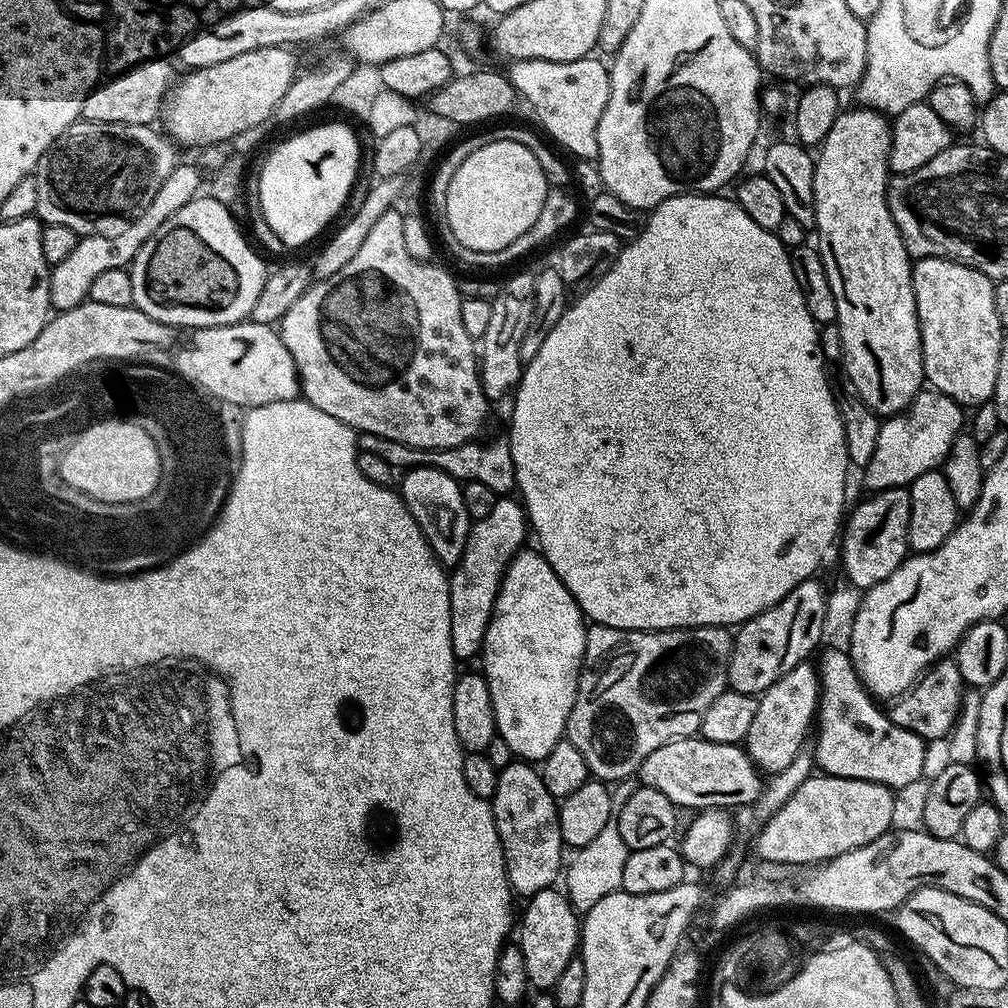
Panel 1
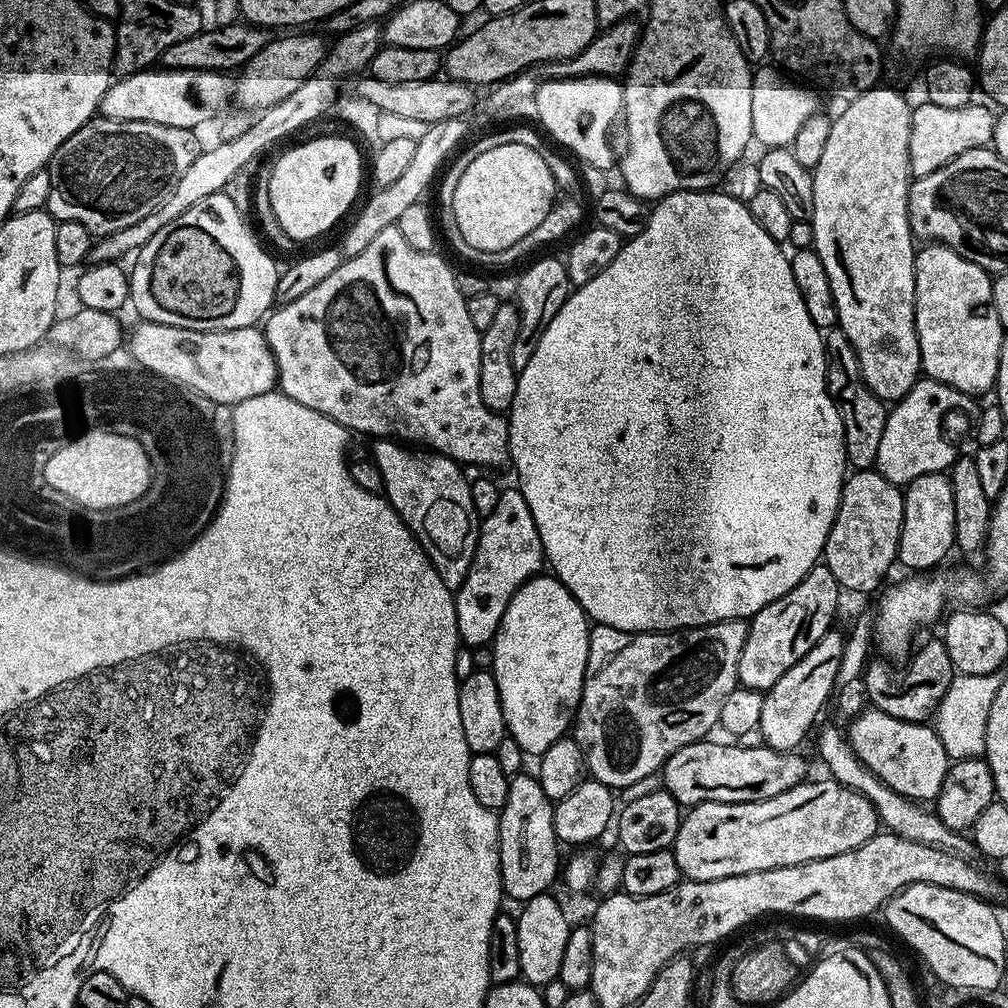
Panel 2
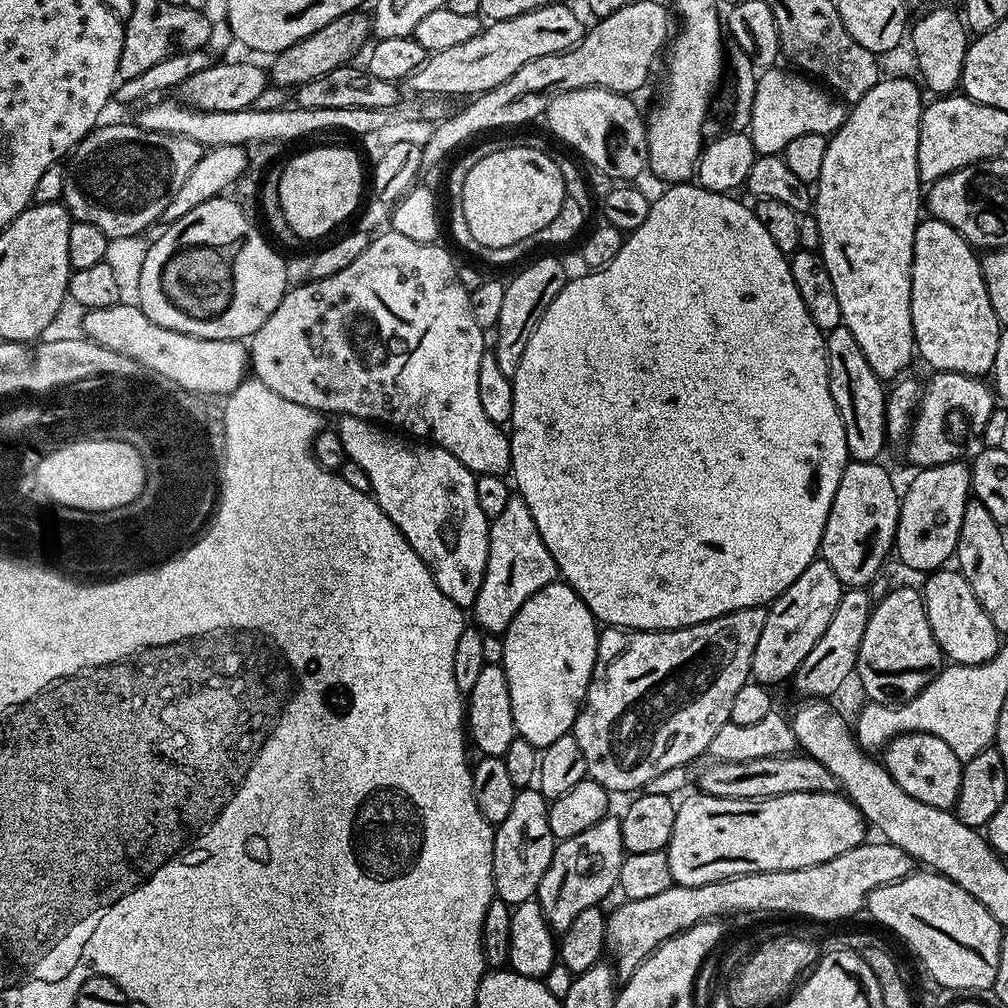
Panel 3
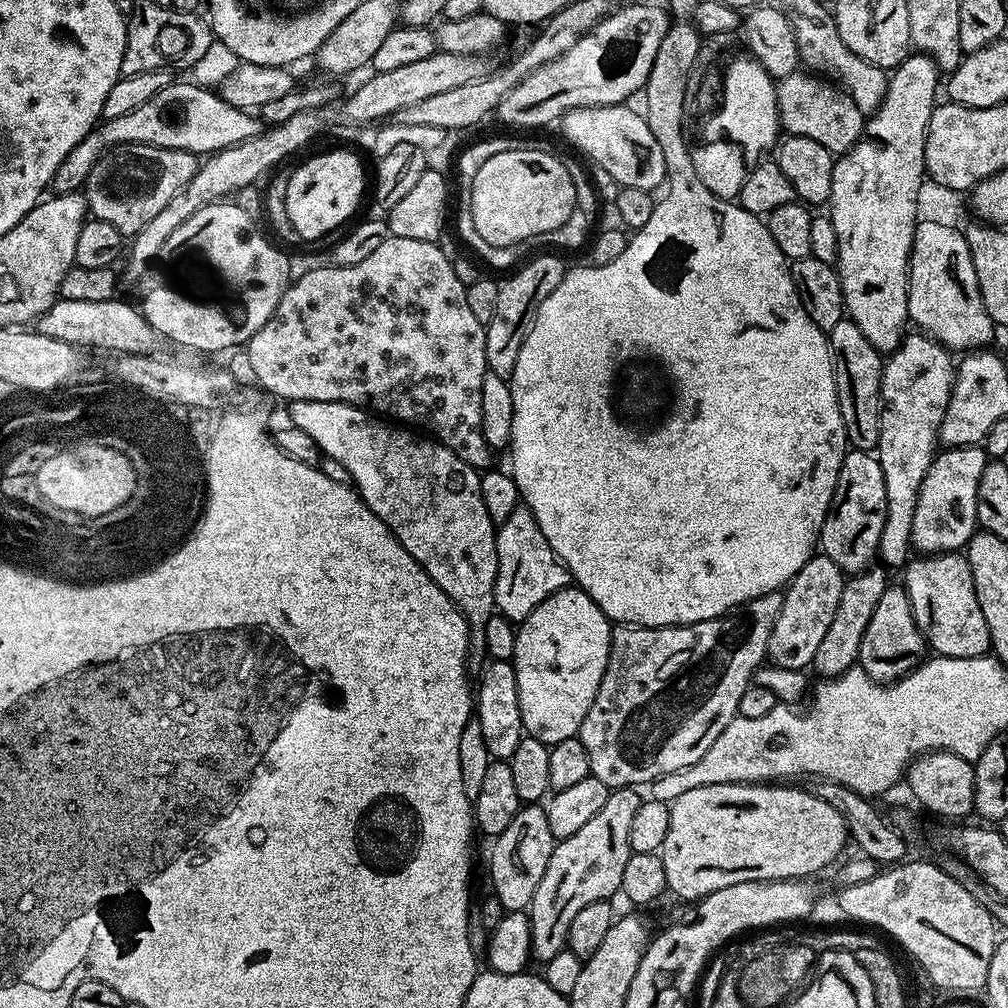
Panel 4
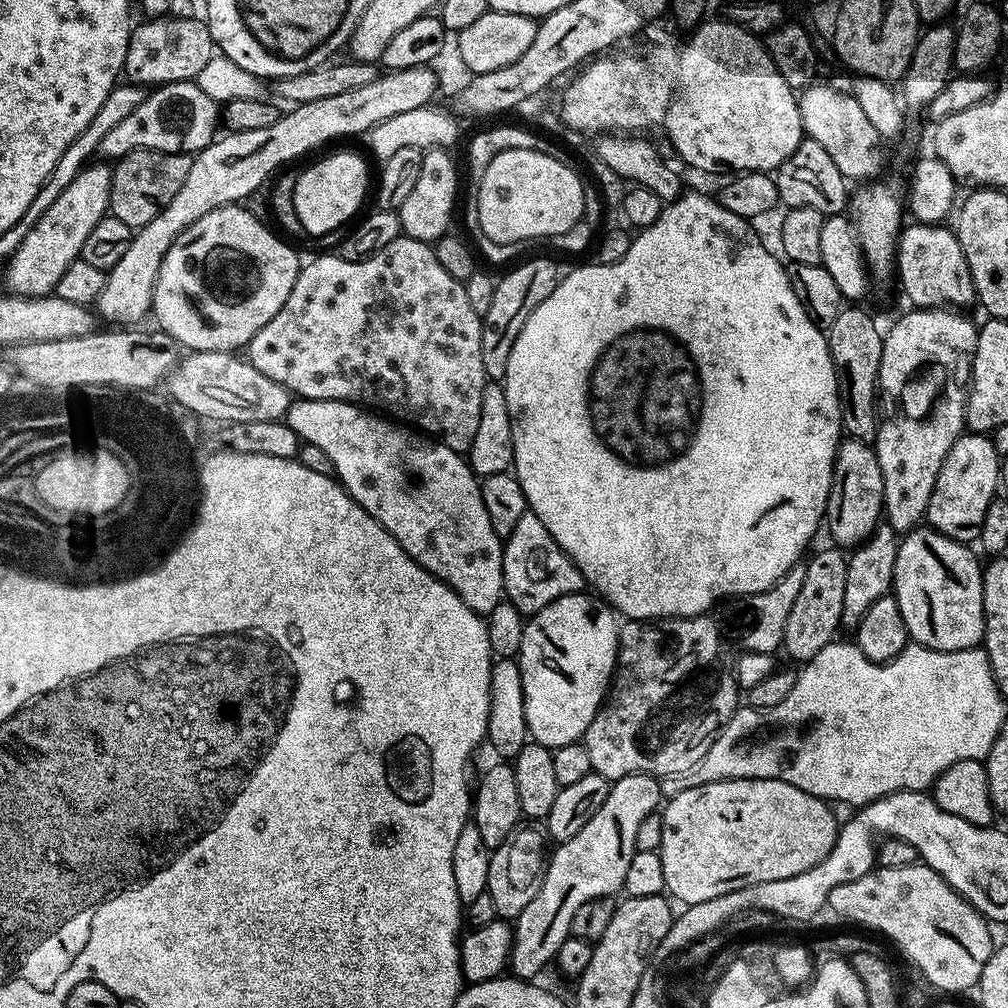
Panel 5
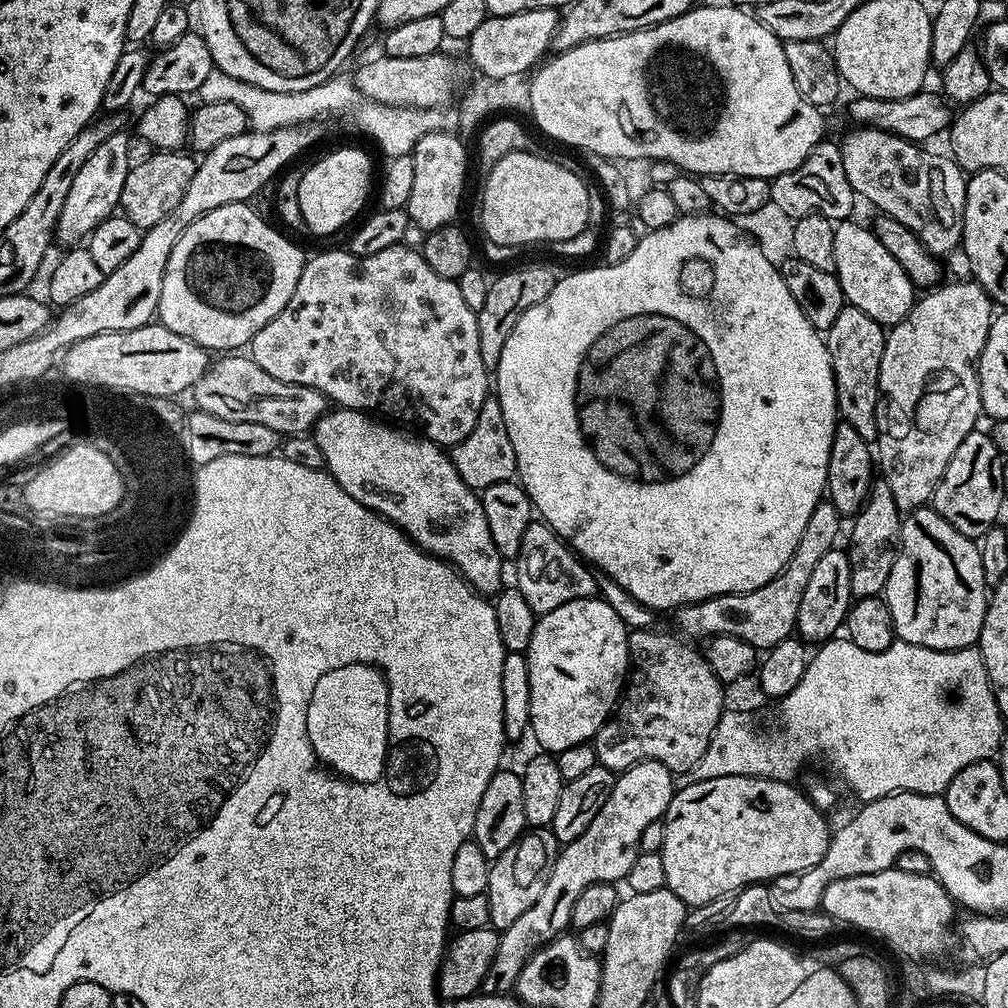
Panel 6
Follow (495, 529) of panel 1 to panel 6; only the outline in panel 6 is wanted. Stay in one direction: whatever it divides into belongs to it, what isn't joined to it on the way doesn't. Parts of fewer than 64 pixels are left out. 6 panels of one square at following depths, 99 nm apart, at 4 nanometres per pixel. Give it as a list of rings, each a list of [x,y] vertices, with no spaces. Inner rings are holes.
[[[543,522],[529,524],[526,534],[522,534],[522,546],[514,567],[514,587],[522,592],[527,605],[536,614],[558,610],[558,606],[571,600],[586,600],[597,595],[593,569]]]

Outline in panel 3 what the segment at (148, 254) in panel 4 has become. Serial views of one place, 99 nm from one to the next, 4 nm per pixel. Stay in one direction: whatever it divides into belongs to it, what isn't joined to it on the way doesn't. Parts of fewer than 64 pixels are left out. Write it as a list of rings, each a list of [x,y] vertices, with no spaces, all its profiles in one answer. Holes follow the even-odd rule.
[[[549,2],[546,6],[518,14],[514,18],[491,21],[481,27],[474,38],[462,42],[462,46],[449,46],[446,50],[429,54],[426,62],[422,62],[422,66],[408,76],[406,88],[420,98],[480,96],[496,86],[502,86],[502,82],[539,56],[557,55],[575,47],[583,39],[585,31],[586,24],[580,21],[574,9]]]

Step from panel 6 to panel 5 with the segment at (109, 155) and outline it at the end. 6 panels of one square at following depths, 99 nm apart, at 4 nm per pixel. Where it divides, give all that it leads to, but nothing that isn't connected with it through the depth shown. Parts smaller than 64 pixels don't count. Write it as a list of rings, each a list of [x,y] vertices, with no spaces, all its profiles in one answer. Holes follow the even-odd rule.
[[[89,163],[70,182],[62,194],[58,194],[54,206],[34,222],[24,241],[14,250],[8,259],[7,268],[3,269],[4,284],[13,296],[46,296],[55,293],[58,278],[66,271],[70,262],[80,259],[82,242],[86,242],[90,230],[98,226],[102,217],[109,215],[110,186],[112,185],[112,168],[107,163]]]

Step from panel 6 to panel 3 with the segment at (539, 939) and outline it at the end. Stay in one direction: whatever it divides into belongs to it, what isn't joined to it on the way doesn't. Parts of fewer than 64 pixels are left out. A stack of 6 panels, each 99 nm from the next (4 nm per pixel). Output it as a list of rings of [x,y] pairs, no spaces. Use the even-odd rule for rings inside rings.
[[[609,814],[598,821],[590,830],[574,834],[574,838],[559,841],[552,855],[546,874],[542,874],[540,889],[535,899],[540,901],[546,914],[546,922],[553,933],[559,934],[582,914],[582,910],[595,908],[611,894],[620,883],[620,871],[626,853],[622,842],[622,830],[619,819]]]

